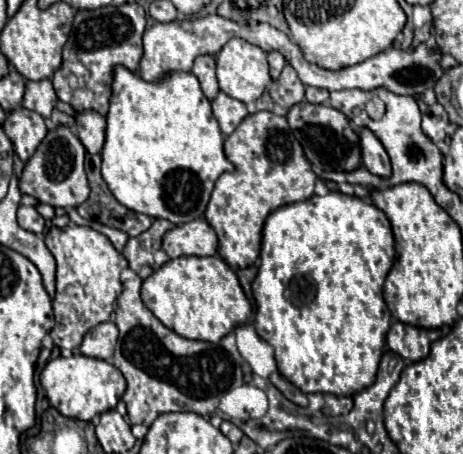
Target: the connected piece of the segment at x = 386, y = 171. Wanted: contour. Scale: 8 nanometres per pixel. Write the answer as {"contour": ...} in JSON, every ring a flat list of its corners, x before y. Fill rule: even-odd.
{"contour":[[358,128,358,136,360,136,360,150,362,150,364,166,372,174,388,178,392,172,390,158,386,154,384,146,380,144,380,140,376,140,376,136,372,136,372,132,368,132,368,128]]}

